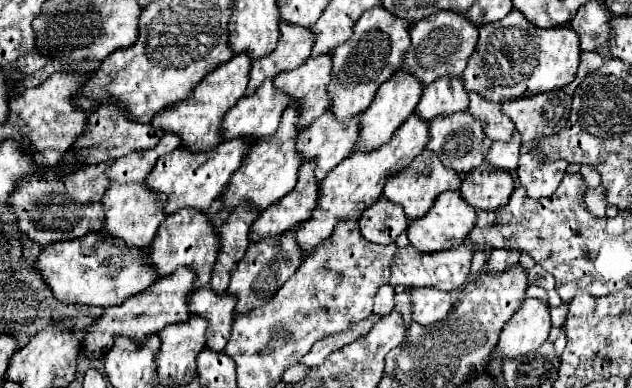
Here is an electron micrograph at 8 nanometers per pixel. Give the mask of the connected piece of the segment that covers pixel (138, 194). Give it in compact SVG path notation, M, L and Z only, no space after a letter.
M112 182L110 188L106 190L106 194L102 196L100 204L104 208L104 224L102 224L100 232L106 236L124 240L128 248L148 246L148 242L152 242L158 226L166 218L166 214L162 210L164 198L152 194L144 184L138 184L138 182L130 182L124 186L120 186L118 182Z

